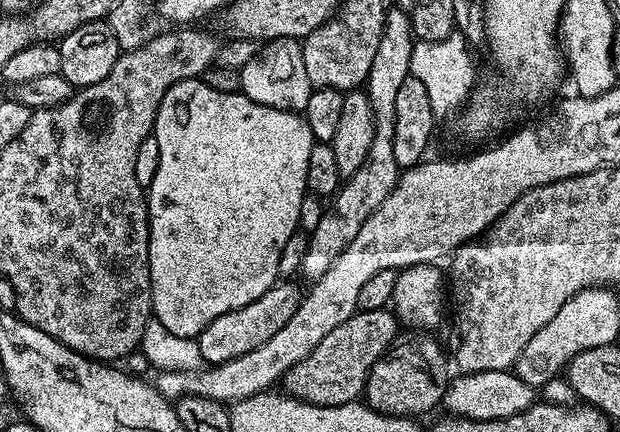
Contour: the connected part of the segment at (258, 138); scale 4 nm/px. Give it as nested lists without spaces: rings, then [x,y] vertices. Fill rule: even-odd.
[[[200,77],[180,79],[168,90],[166,97],[162,97],[162,105],[158,105],[156,114],[154,134],[158,141],[158,173],[154,173],[154,181],[146,189],[152,314],[155,322],[166,325],[170,333],[196,339],[202,329],[214,321],[214,317],[222,317],[222,313],[230,313],[234,309],[242,309],[242,305],[250,305],[250,301],[258,301],[258,297],[262,297],[266,289],[275,287],[281,278],[278,261],[282,261],[282,248],[286,246],[286,241],[297,234],[300,226],[302,201],[308,191],[306,165],[310,161],[310,149],[314,140],[303,114],[259,104],[240,91],[218,93],[218,89],[210,89],[210,85],[206,85]]]

